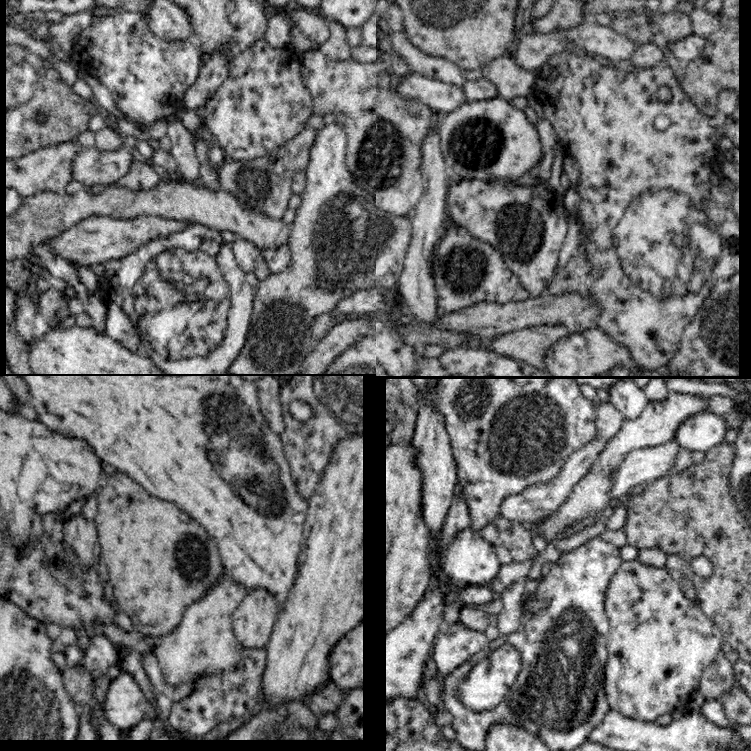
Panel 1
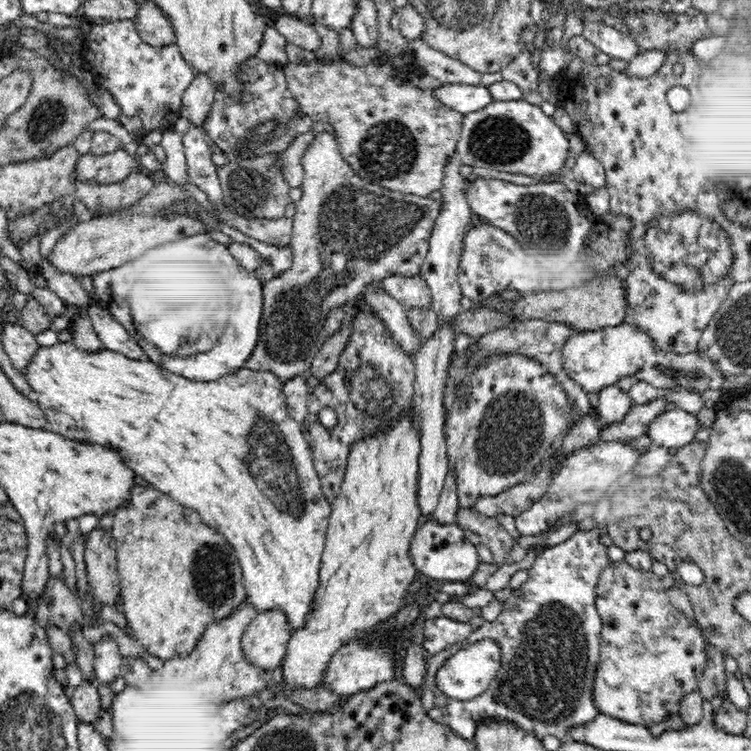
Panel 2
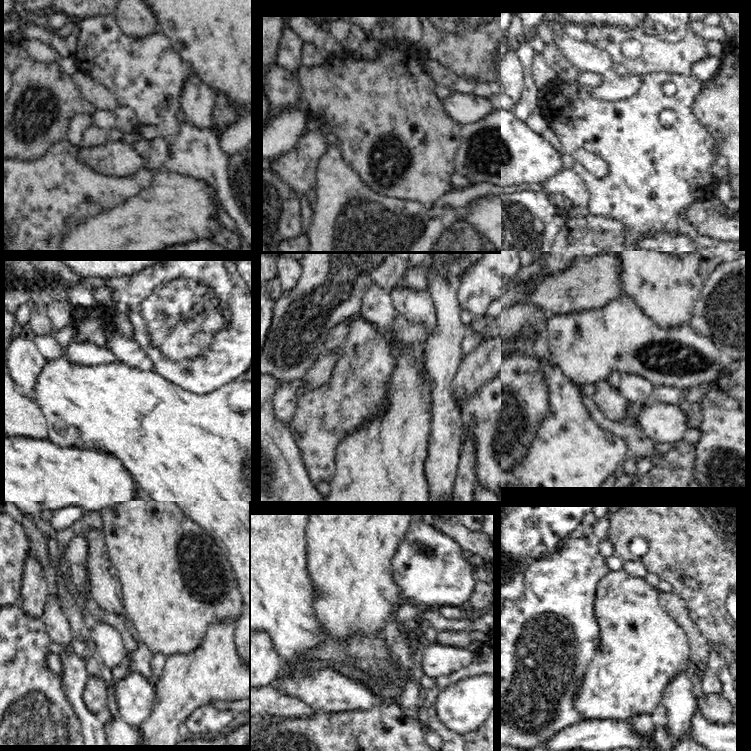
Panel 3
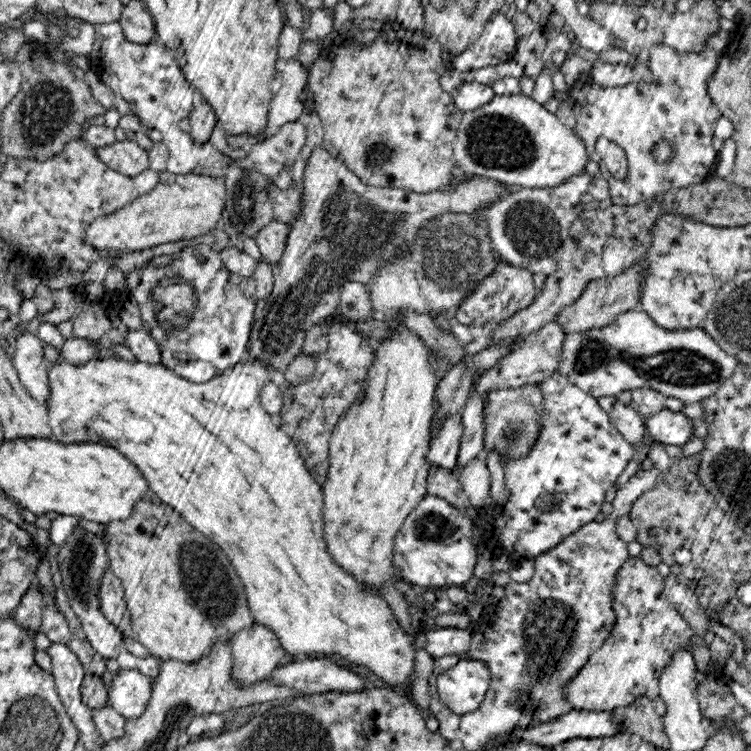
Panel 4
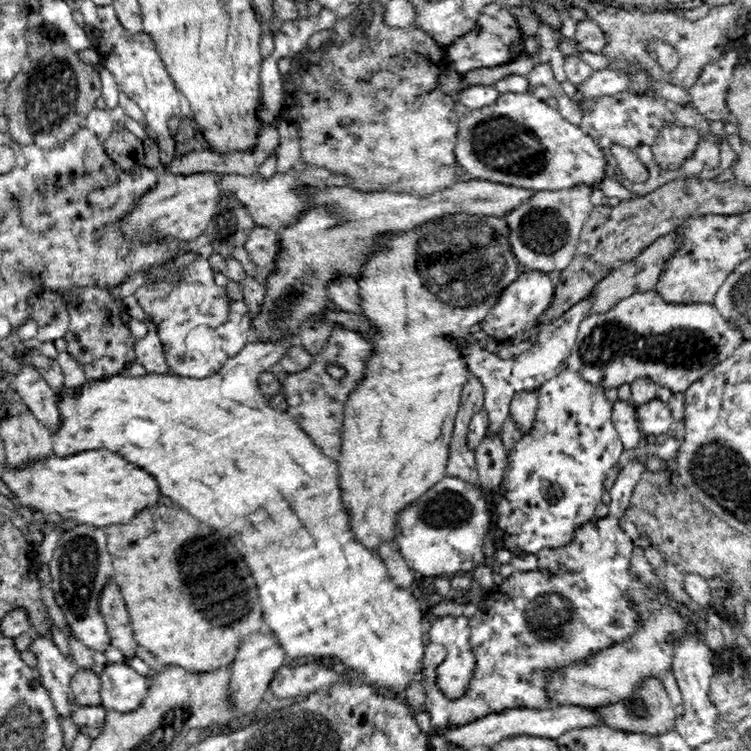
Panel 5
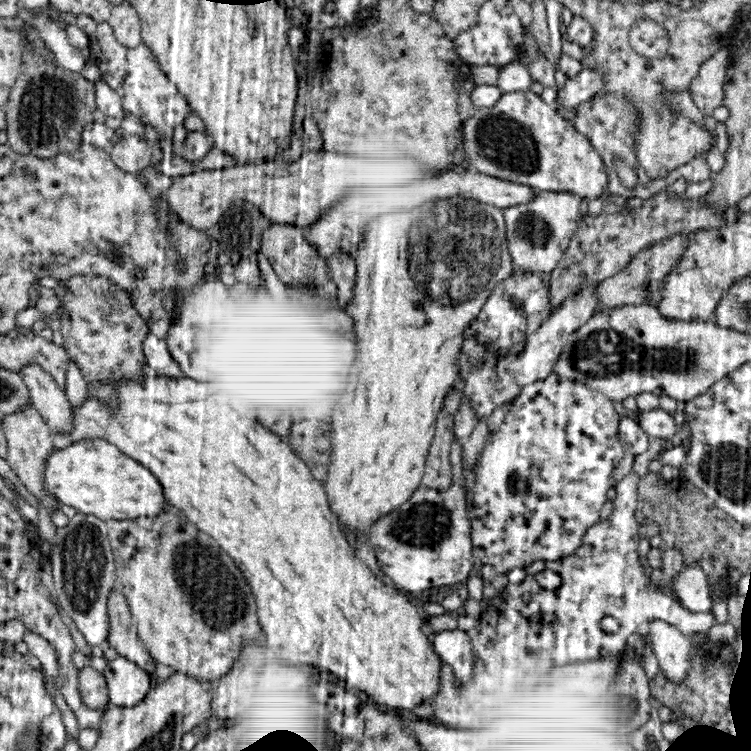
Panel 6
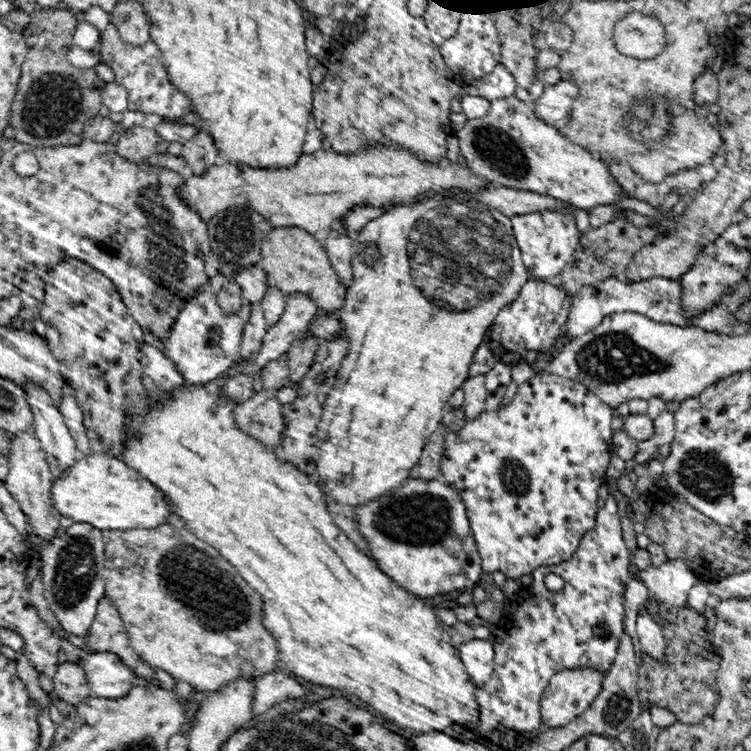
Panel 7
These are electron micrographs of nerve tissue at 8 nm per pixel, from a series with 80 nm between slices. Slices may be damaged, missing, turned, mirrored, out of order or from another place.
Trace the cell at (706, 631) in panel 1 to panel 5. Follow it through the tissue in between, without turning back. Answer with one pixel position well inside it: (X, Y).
(614, 676)

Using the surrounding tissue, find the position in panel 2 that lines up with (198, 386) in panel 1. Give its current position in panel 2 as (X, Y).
(227, 393)

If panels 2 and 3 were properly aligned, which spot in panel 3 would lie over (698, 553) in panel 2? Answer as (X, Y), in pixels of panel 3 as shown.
(692, 561)

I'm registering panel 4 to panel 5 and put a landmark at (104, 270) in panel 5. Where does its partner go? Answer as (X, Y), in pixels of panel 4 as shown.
(106, 262)

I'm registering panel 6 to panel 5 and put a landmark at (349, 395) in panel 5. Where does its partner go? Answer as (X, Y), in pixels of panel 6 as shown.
(338, 408)

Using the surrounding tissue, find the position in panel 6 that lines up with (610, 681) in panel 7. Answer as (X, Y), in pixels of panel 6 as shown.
(612, 678)

